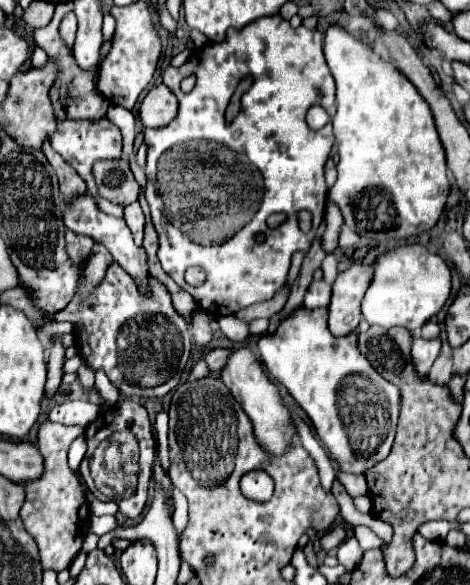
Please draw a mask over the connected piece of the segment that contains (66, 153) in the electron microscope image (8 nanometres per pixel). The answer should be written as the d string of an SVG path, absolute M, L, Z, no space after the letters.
M103 118L101 120L57 120L57 128L55 128L53 136L51 136L51 146L87 182L87 194L97 202L99 210L105 214L121 218L123 208L120 205L111 204L109 200L99 196L93 172L91 172L93 164L99 162L99 160L119 160L121 158L121 148L123 148L121 130L113 122L103 120Z

